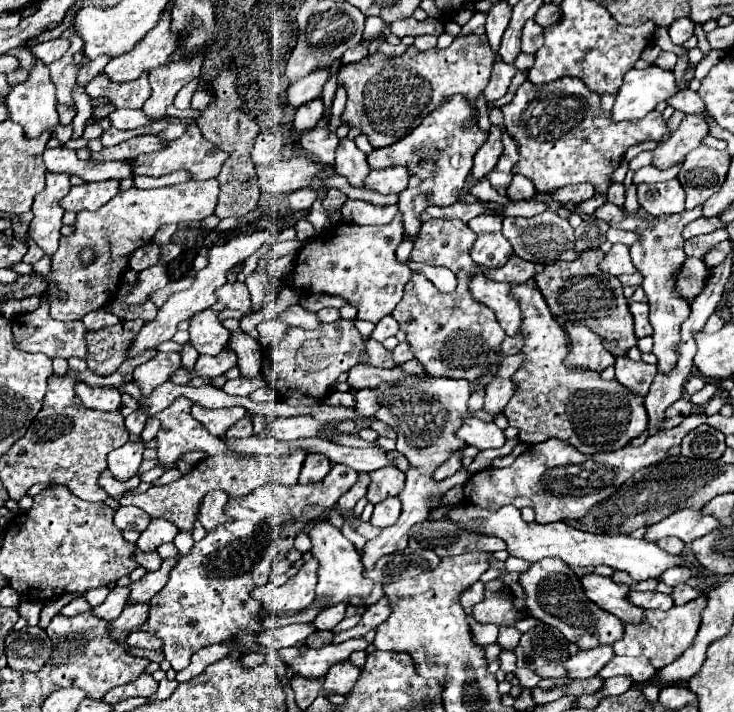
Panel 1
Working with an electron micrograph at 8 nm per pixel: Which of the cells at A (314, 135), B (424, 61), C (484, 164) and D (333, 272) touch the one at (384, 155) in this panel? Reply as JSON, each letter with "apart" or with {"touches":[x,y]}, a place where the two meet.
{"A":"apart","B":{"touches":[425,116]},"C":{"touches":[476,151]},"D":{"touches":[402,221]}}

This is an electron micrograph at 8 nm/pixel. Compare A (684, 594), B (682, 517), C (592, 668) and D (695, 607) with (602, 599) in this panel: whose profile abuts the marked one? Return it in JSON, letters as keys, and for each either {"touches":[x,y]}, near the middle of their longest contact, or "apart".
{"A":"apart","B":"apart","C":"apart","D":{"touches":[635,623]}}

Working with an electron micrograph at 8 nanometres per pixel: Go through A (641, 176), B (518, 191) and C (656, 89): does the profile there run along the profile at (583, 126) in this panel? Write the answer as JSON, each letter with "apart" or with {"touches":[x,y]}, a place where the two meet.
{"A":"apart","B":{"touches":[527,179]},"C":{"touches":[629,120]}}

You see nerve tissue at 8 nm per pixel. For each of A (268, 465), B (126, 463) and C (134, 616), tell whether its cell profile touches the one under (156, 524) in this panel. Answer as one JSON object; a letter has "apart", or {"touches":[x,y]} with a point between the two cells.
{"A":{"touches":[168,520]},"B":"apart","C":"apart"}

